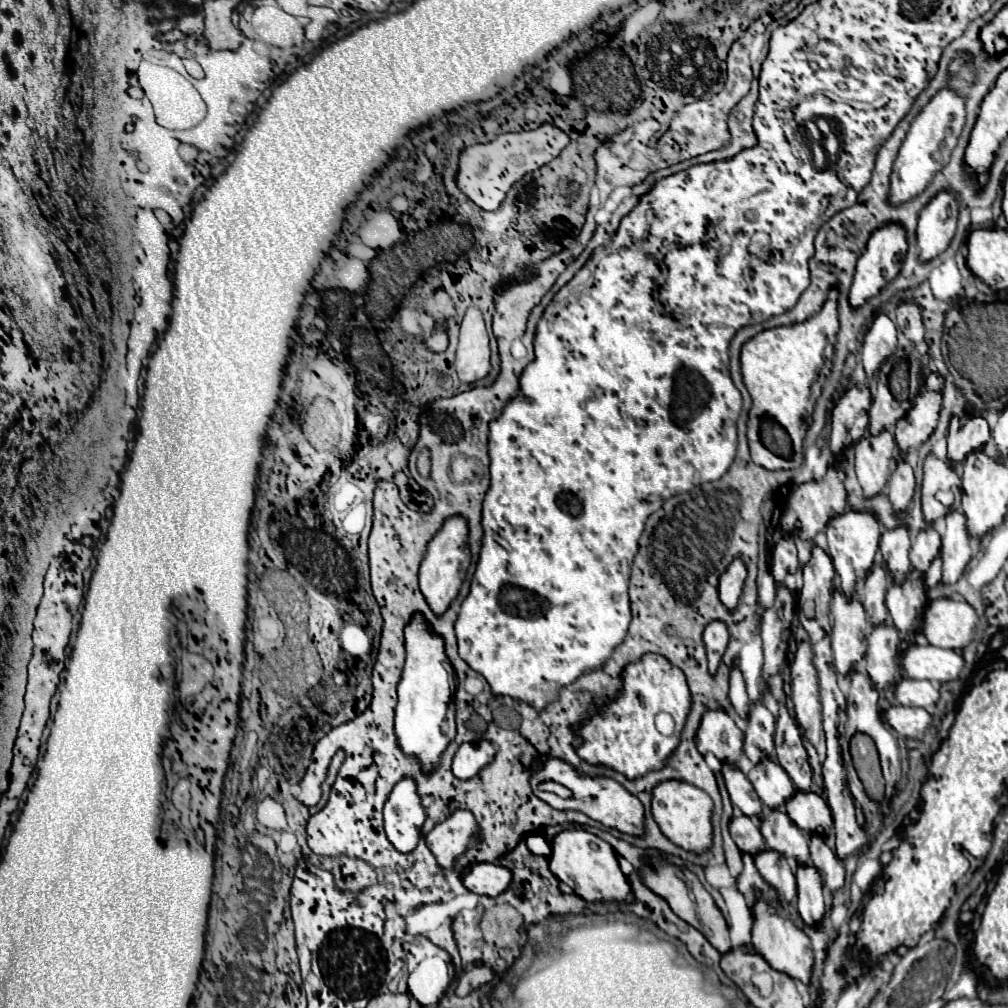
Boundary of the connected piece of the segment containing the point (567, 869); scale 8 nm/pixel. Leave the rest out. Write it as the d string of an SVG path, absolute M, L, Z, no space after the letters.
M582 828L564 830L554 838L550 870L558 880L568 884L586 902L600 902L600 900L618 900L628 904L634 902L630 882L620 870L618 854L612 850L608 842L604 842L596 834L590 834Z

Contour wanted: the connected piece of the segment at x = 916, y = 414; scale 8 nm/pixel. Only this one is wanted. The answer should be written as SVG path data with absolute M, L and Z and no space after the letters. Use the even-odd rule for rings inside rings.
M938 374L926 376L924 388L916 396L912 410L902 420L898 420L894 442L904 460L908 458L910 450L924 444L928 436L934 432L940 412L940 402L942 402L940 388L942 388L942 378Z

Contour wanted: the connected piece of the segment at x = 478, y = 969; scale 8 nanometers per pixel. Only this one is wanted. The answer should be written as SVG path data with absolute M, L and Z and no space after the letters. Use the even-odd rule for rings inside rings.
M474 966L470 970L466 970L460 978L460 984L458 984L458 996L468 996L472 990L492 982L494 978L494 970L488 968L488 966Z

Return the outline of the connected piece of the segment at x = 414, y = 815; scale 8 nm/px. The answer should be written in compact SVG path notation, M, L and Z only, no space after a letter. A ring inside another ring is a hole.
M412 778L400 780L388 802L384 804L384 830L390 844L408 854L416 848L422 832L422 824L426 820L426 812L420 804L416 784Z

